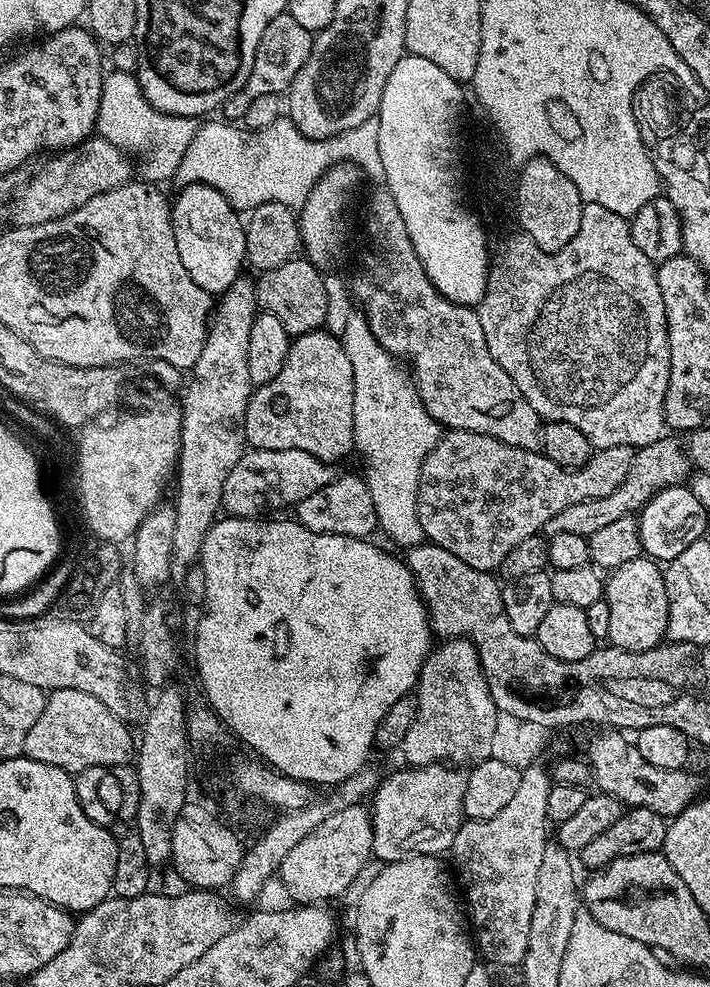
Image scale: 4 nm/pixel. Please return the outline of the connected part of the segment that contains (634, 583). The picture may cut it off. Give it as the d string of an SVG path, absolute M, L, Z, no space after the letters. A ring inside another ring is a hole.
M641 555L611 569L604 586L604 601L610 606L610 630L607 643L627 652L645 652L657 648L668 635L668 599L664 568Z

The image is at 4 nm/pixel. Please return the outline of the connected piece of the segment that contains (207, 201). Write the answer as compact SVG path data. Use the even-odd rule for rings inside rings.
M185 184L179 189L176 200L171 201L174 243L178 246L178 258L186 266L186 274L194 278L202 290L221 294L239 280L246 261L245 221L241 213L218 190L209 184Z

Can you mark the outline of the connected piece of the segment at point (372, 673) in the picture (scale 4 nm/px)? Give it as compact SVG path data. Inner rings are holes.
M225 515L223 518L217 519L215 524L205 536L204 544L201 546L199 554L199 567L203 568L206 574L206 598L202 605L204 613L200 616L200 621L196 624L196 672L200 675L200 684L204 687L204 696L207 707L215 712L216 717L224 724L225 729L229 733L233 732L242 743L248 748L253 748L255 755L259 757L268 767L276 769L284 776L288 776L291 780L304 780L306 783L319 786L319 784L328 784L327 786L335 786L344 779L350 778L360 769L369 763L368 755L374 752L376 743L376 731L382 722L382 718L386 718L386 714L390 710L390 706L394 706L394 702L398 702L398 698L409 695L416 687L416 680L420 677L420 667L423 666L424 660L427 658L430 649L434 644L434 633L428 622L428 609L424 606L424 600L420 597L420 592L416 589L416 579L410 574L407 563L403 559L400 560L396 556L391 556L388 552L383 552L373 541L368 538L359 536L343 536L342 534L322 534L310 530L306 526L302 526L294 518L288 520L260 520L264 518L245 518L242 516Z

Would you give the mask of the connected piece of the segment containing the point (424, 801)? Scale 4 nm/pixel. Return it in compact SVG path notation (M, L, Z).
M447 764L421 768L404 766L401 772L392 772L388 777L385 775L370 800L373 857L384 864L392 864L406 856L447 853L466 819L464 799L467 781L467 775L459 767Z

